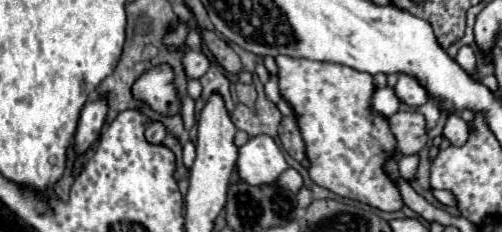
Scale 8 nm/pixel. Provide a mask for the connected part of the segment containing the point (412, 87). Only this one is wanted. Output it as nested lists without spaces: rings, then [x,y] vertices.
[[[409,74],[399,76],[395,92],[409,106],[421,106],[429,100],[429,92],[425,90],[425,86],[421,86],[419,80],[415,76],[409,76]]]

